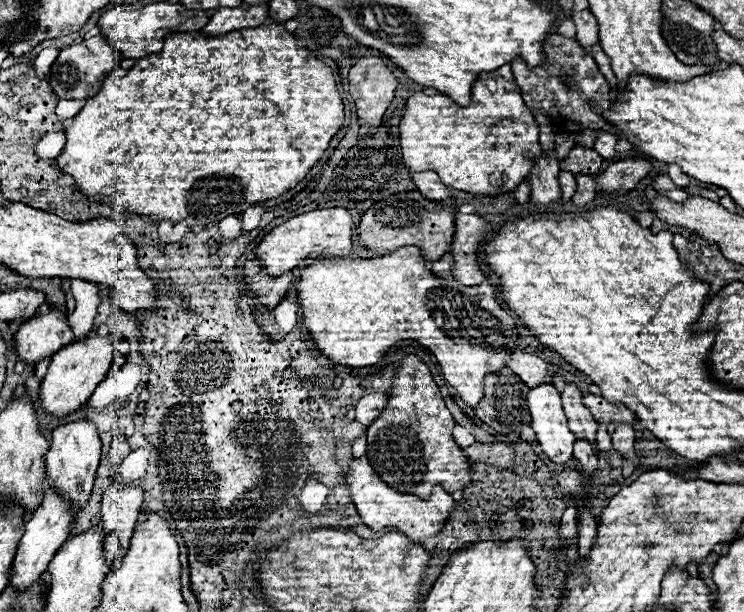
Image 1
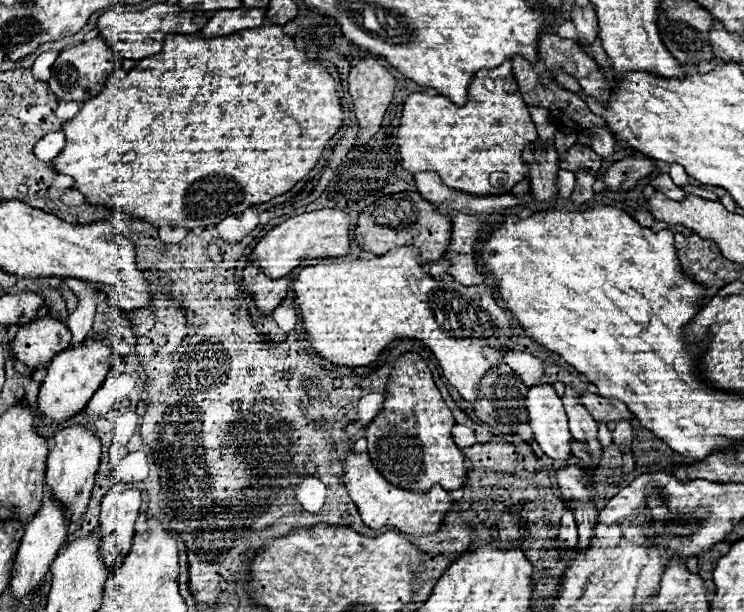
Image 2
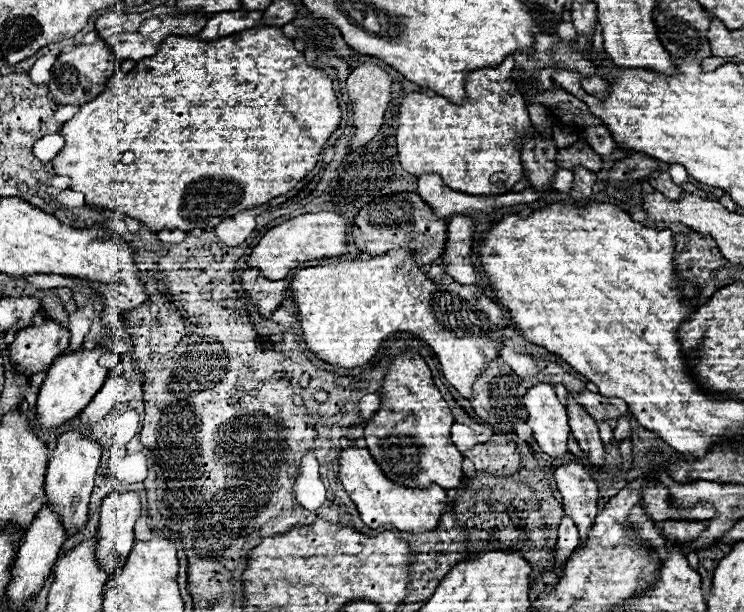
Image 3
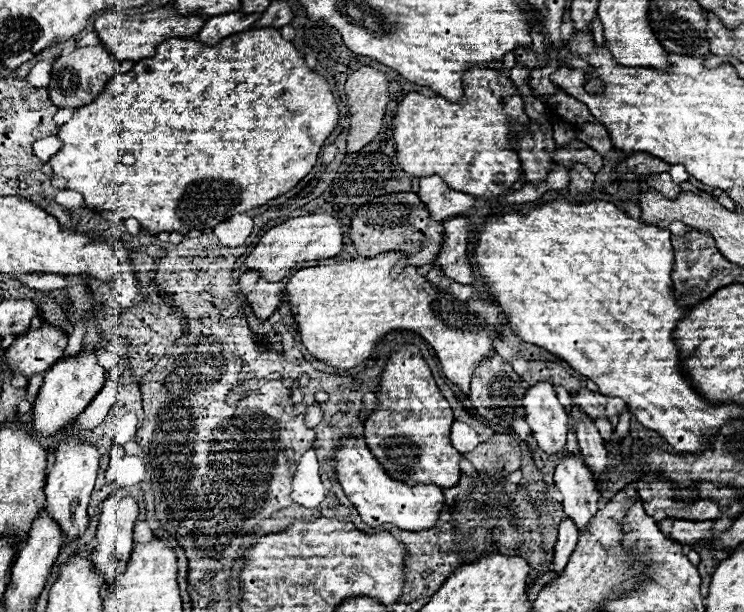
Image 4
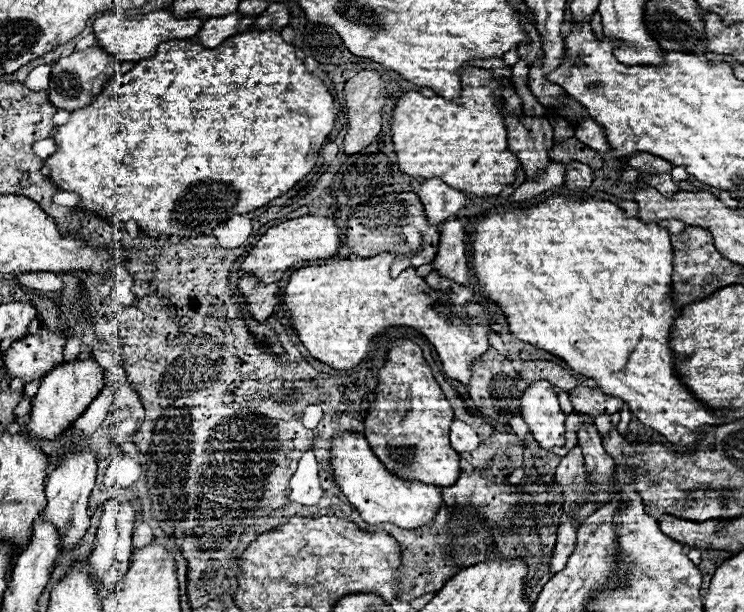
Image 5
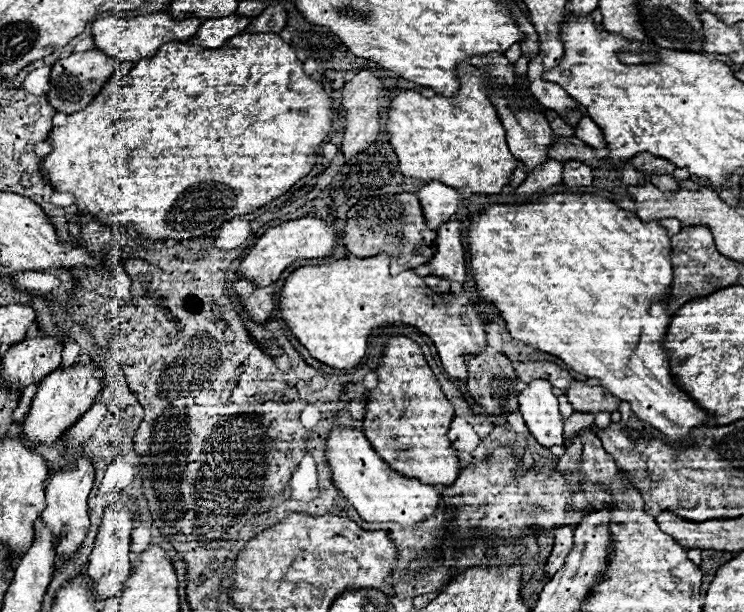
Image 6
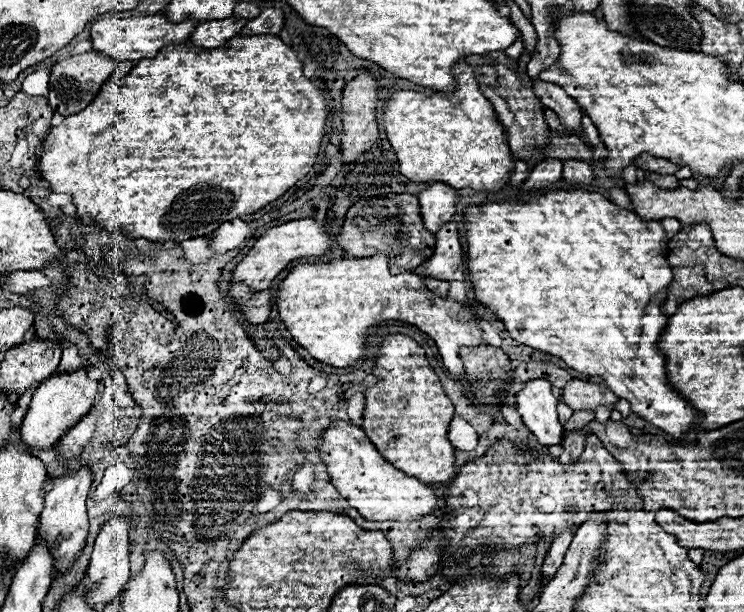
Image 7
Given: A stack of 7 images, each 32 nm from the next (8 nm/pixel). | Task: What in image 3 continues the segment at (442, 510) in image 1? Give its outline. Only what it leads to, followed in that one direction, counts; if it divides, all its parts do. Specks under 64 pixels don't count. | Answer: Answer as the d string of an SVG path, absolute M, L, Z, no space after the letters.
M348 440L348 448L340 450L338 458L338 478L348 492L350 500L356 504L362 522L370 528L380 528L382 524L392 524L402 532L428 532L438 526L440 516L448 508L446 492L432 484L430 488L404 488L384 476L376 460L370 456L368 448L358 448L356 440Z

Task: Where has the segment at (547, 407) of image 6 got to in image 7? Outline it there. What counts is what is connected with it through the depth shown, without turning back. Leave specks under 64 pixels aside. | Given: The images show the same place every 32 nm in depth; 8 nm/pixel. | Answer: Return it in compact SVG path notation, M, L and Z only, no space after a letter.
M530 380L516 394L516 410L542 446L562 444L564 430L558 422L556 406L558 398L552 394L552 384L546 380Z

